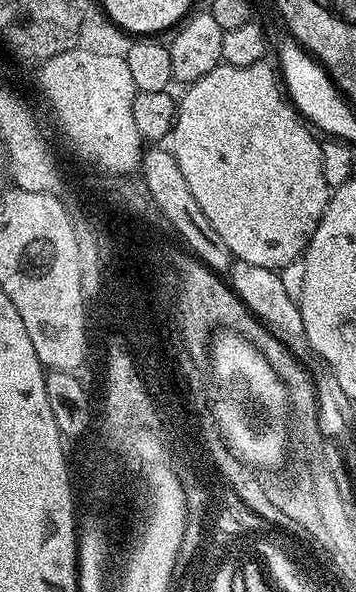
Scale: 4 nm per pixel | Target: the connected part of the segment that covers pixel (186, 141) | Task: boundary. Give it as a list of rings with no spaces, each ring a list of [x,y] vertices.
[[[264,60],[248,66],[220,64],[217,68],[213,68],[213,72],[201,76],[201,80],[190,83],[186,87],[187,95],[184,96],[183,102],[181,98],[178,103],[175,128],[170,135],[169,146],[177,160],[177,168],[181,168],[181,176],[185,176],[185,184],[189,184],[189,192],[193,192],[193,200],[197,200],[197,204],[201,204],[201,212],[205,212],[205,220],[209,220],[209,224],[213,224],[217,236],[221,236],[221,240],[225,240],[232,255],[240,262],[261,264],[261,268],[280,271],[291,262],[298,262],[302,259],[303,252],[306,250],[317,224],[327,211],[329,187],[325,180],[325,172],[321,172],[320,139],[317,140],[311,135],[312,127],[292,105],[291,99],[281,85],[281,78],[276,67],[274,65],[271,67],[269,63],[270,61]]]

